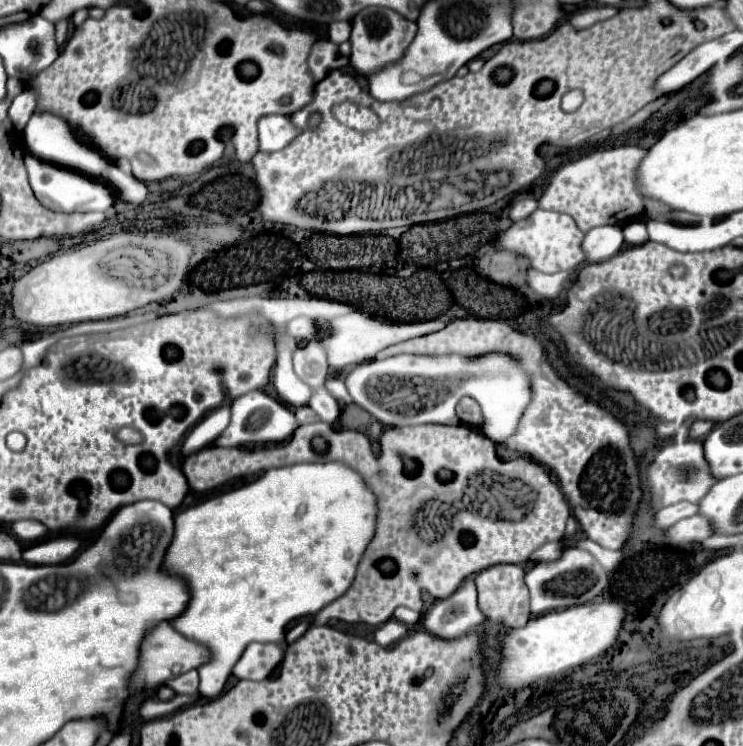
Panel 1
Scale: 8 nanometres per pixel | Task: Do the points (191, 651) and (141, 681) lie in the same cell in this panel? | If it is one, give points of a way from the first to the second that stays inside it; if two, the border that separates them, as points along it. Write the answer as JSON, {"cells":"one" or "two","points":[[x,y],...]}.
{"cells":"one","points":[[142,672]]}

